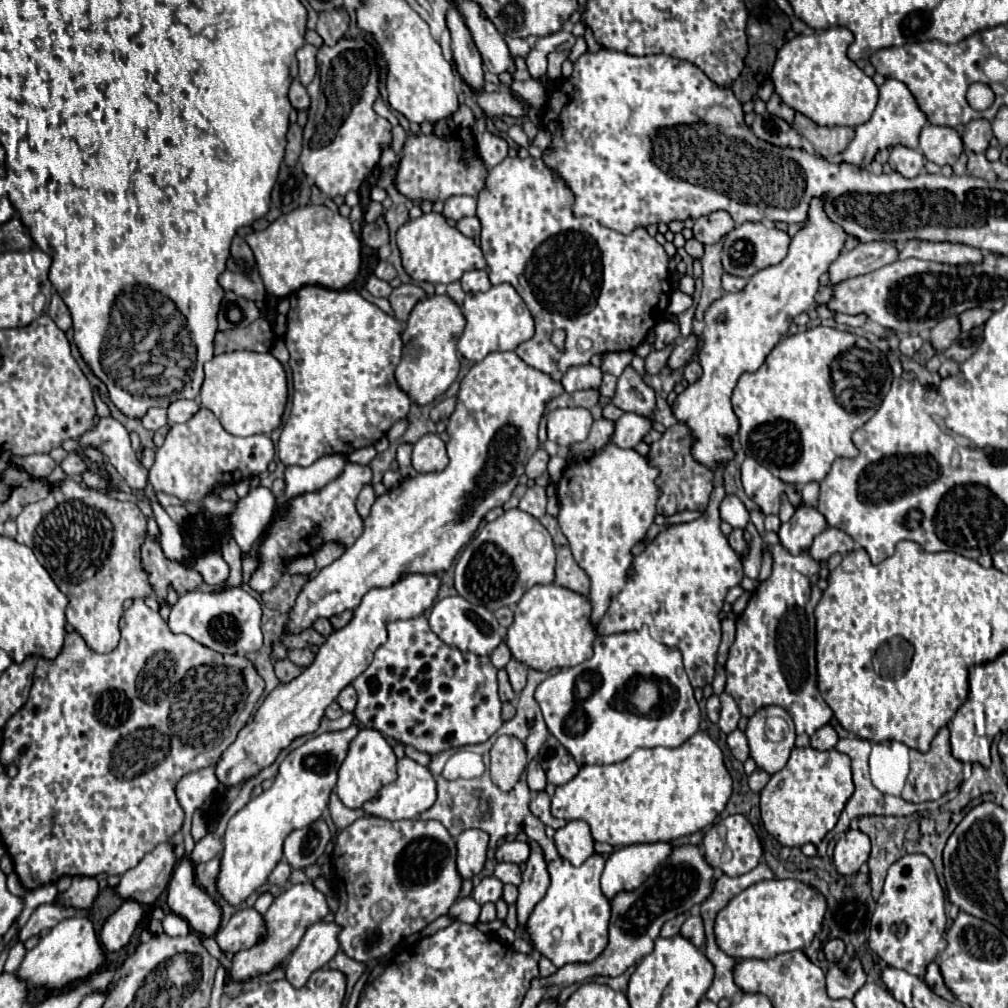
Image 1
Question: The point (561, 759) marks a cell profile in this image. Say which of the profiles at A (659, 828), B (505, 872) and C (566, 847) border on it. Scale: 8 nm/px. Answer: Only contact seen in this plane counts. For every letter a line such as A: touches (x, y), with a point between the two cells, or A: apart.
A: touches (570, 779)
B: apart
C: apart

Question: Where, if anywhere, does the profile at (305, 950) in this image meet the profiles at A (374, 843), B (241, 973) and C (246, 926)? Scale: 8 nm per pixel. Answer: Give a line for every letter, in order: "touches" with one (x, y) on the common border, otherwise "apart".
A: touches (338, 933)
B: touches (301, 938)
C: apart

